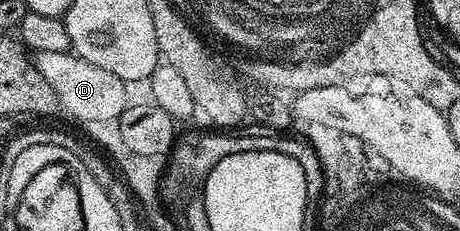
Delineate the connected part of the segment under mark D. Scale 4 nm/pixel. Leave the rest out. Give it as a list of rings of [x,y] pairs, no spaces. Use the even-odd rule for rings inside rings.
[[[44,52],[33,55],[33,62],[42,78],[54,88],[60,98],[61,109],[82,122],[92,124],[117,121],[130,104],[128,86],[103,65],[80,58],[72,52]]]

